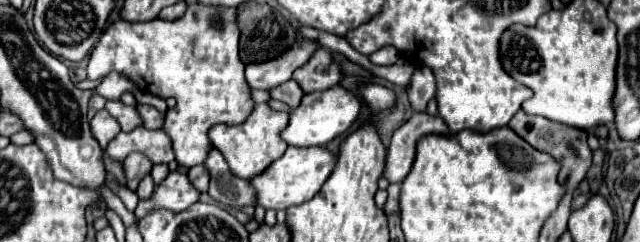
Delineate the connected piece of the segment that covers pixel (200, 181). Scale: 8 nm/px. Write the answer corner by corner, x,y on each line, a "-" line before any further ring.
196,165
196,167
190,167
188,169
188,179
190,183
198,189
198,191
208,191
208,171
204,169
204,165

